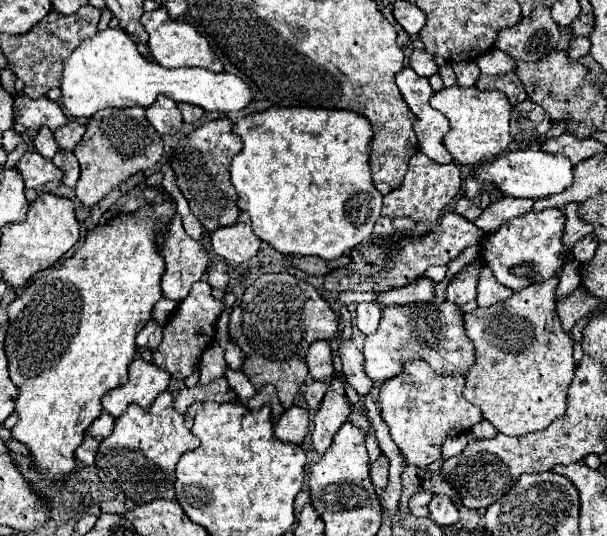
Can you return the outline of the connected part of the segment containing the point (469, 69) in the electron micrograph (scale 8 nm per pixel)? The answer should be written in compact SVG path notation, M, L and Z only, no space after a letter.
M454 62L452 68L460 86L474 86L480 76L480 68L476 66L476 62Z

